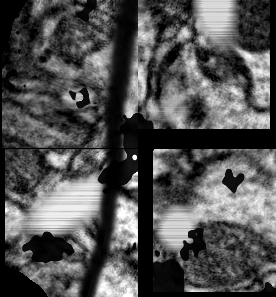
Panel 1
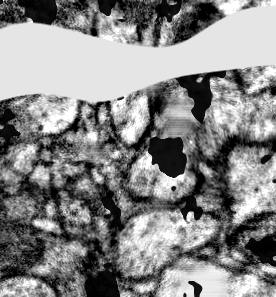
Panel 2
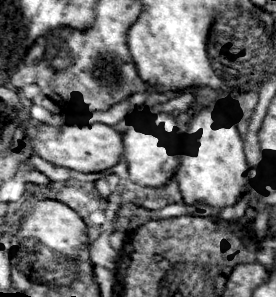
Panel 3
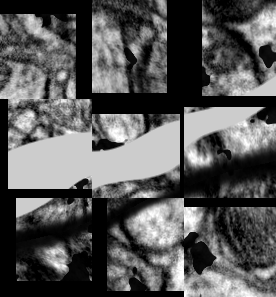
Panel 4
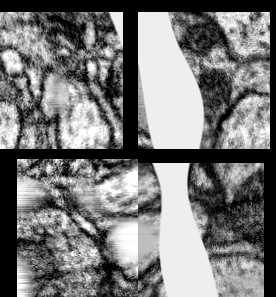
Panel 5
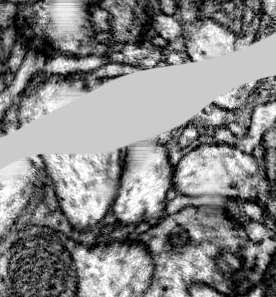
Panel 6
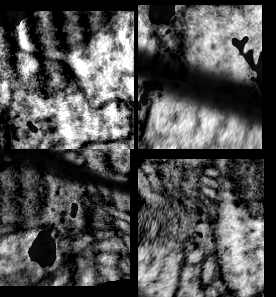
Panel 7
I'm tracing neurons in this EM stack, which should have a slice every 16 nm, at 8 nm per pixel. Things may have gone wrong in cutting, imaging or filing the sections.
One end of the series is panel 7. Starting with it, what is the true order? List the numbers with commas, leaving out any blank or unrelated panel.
7, 2, 4, 1, 6, 3, 5

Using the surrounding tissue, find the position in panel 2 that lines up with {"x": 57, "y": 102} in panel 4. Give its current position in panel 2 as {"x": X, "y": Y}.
{"x": 62, "y": 139}

